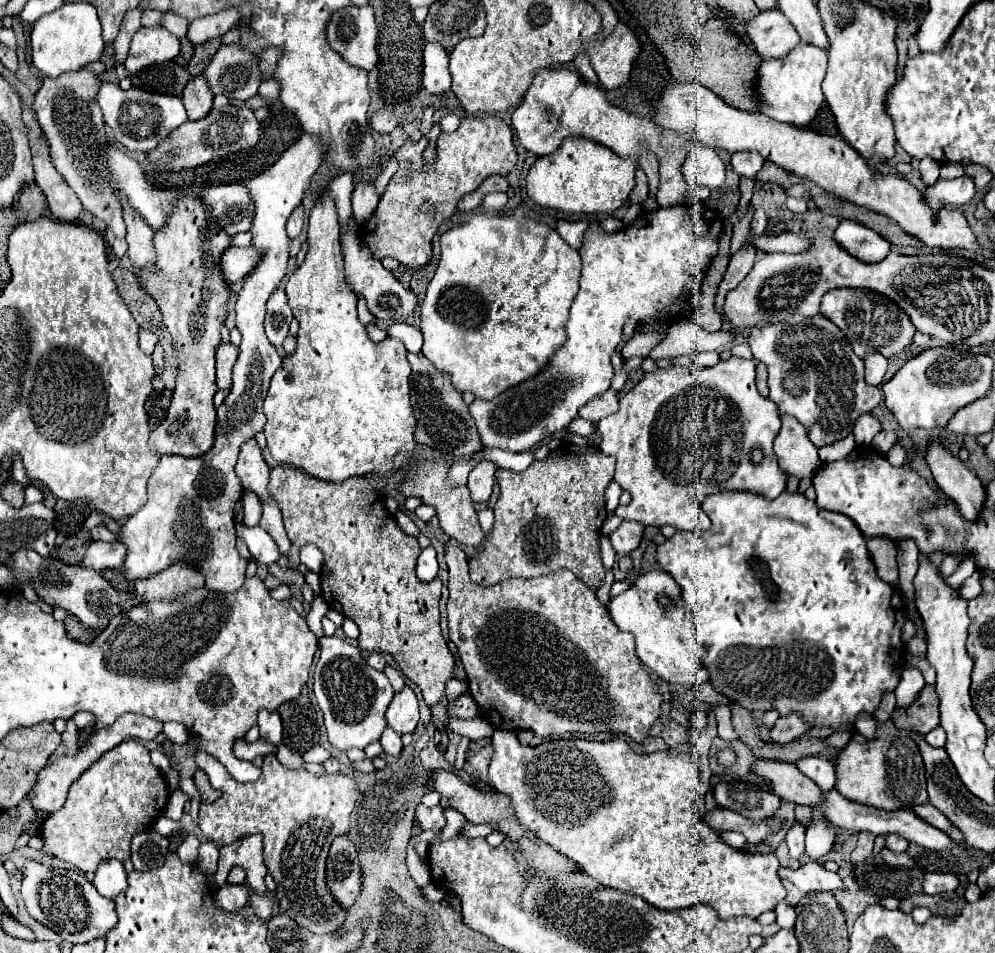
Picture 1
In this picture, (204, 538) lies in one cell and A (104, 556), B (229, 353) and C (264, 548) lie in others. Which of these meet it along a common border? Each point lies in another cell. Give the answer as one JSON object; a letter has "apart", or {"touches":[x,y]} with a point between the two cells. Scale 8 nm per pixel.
{"A":{"touches":[125,553]},"B":{"touches":[233,367]},"C":{"touches":[235,531]}}

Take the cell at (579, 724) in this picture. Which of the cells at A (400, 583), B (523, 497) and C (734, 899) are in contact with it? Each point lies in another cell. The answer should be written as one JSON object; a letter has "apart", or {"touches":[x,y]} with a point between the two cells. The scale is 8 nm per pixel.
{"A":{"touches":[475,702]},"B":{"touches":[528,577]},"C":{"touches":[505,730]}}

